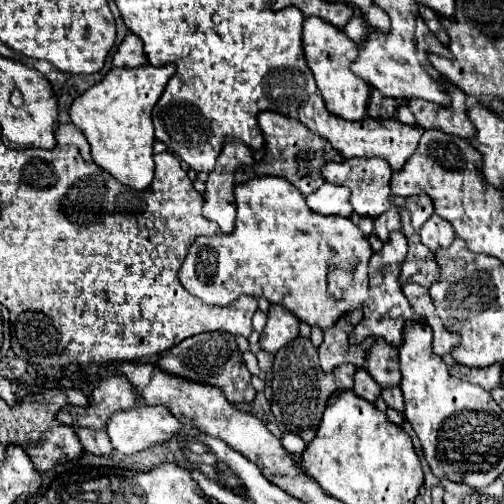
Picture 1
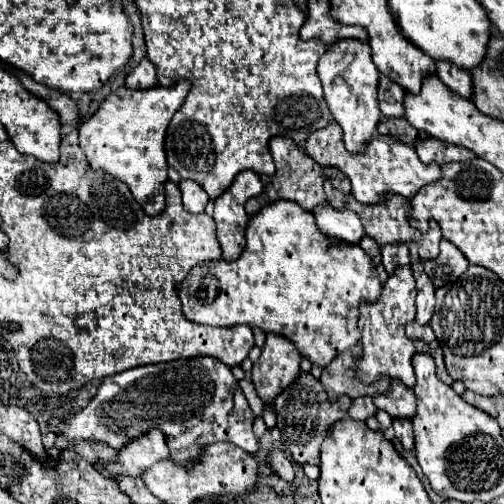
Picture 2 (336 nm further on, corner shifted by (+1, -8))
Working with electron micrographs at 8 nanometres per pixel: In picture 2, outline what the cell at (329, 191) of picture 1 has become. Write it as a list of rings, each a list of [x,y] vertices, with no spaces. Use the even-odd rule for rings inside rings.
[[[324,204],[316,208],[314,212],[316,226],[318,230],[334,240],[334,242],[344,242],[344,244],[358,244],[360,238],[364,236],[364,228],[360,218],[354,212],[348,210],[336,210],[330,204]]]

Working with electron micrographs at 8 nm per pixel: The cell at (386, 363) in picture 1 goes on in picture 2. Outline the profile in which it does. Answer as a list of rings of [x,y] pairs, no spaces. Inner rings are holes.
[[[392,380],[386,394],[374,398],[376,408],[386,410],[392,418],[414,418],[416,414],[416,398],[414,392],[408,392],[400,380]]]

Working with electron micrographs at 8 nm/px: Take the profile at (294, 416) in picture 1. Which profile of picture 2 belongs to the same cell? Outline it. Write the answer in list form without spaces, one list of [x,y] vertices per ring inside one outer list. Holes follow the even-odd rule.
[[[306,372],[298,376],[298,380],[292,384],[292,388],[288,388],[288,392],[282,392],[274,400],[274,406],[278,410],[278,428],[282,432],[282,444],[292,452],[294,462],[298,462],[300,466],[320,464],[320,444],[326,432],[330,430],[330,426],[346,416],[350,402],[352,400],[348,396],[336,402],[330,402],[326,398],[326,392],[320,380],[316,380],[312,374],[306,374]]]

